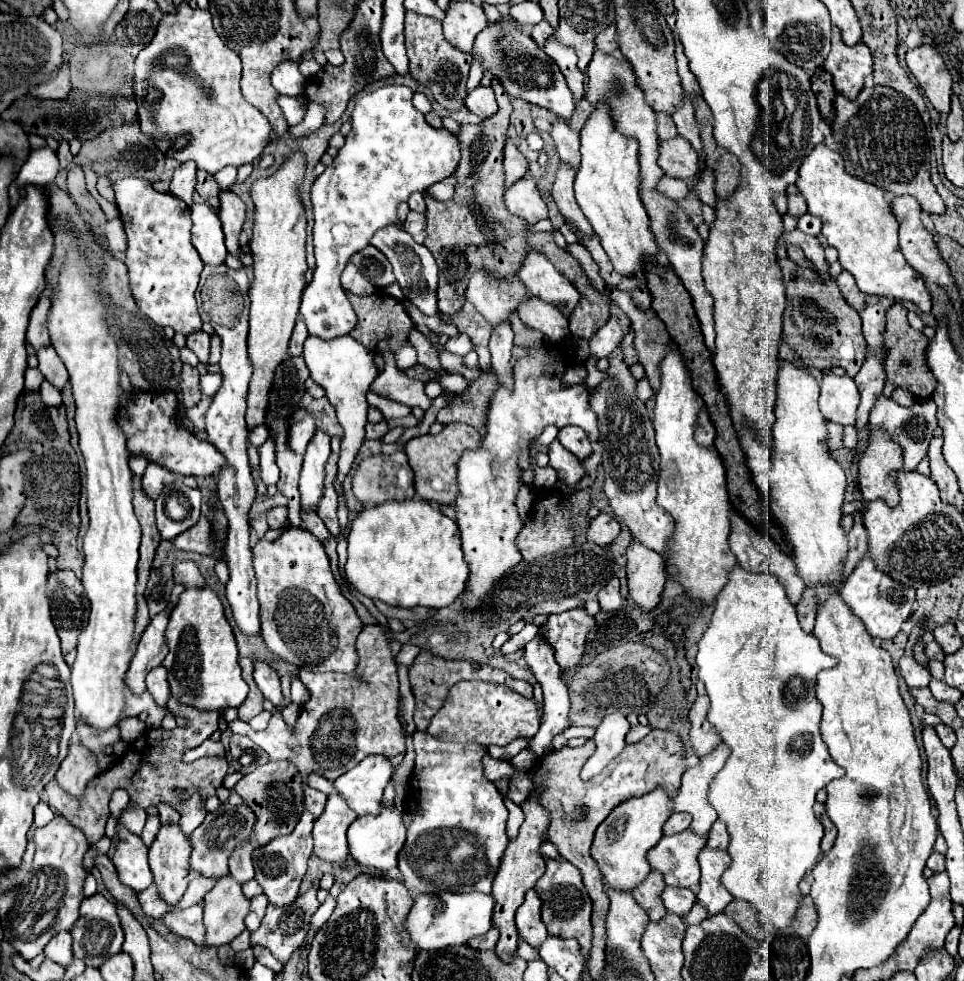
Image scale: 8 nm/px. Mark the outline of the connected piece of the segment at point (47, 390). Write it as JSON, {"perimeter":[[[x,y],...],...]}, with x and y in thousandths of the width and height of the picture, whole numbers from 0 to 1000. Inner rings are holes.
{"perimeter":[[[51,389],[43,391],[43,408],[47,410],[47,414],[63,414],[63,400],[59,396],[55,396]]]}

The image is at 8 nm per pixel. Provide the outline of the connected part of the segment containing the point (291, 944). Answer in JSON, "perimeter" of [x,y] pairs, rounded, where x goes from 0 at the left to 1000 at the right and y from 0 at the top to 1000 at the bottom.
{"perimeter":[[[325,897],[325,903],[316,911],[308,913],[308,917],[304,917],[300,924],[279,922],[269,948],[260,952],[260,966],[275,964],[277,968],[281,968],[285,972],[285,977],[289,977],[291,981],[298,981],[300,975],[314,962],[314,958],[318,954],[318,948],[321,948],[321,938],[323,938],[325,930],[331,926],[329,907],[331,907],[331,897]]]}

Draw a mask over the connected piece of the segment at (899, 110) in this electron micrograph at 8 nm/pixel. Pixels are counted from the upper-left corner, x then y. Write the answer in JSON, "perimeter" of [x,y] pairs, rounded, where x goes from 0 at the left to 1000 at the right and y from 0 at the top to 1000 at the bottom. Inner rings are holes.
{"perimeter":[[[897,88],[887,102],[881,102],[874,96],[866,96],[864,110],[866,110],[866,120],[862,124],[862,137],[866,141],[868,155],[877,163],[877,173],[881,177],[901,188],[910,188],[926,200],[943,198],[955,208],[955,214],[964,218],[980,216],[980,208],[964,183],[964,161],[962,159],[966,159],[966,153],[960,141],[960,128],[957,124],[949,122],[951,110],[947,108],[943,100],[939,100],[935,94],[920,90],[920,88]]]}

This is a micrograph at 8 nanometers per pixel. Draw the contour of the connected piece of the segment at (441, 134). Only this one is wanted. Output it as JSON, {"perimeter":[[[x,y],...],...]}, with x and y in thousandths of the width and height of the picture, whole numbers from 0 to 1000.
{"perimeter":[[[397,88],[372,100],[364,116],[364,135],[358,149],[323,192],[327,216],[325,251],[329,275],[314,298],[312,322],[323,343],[345,347],[360,343],[370,330],[370,322],[358,296],[350,296],[352,281],[362,263],[385,249],[387,239],[399,230],[414,230],[412,208],[426,196],[468,179],[478,163],[476,145],[464,133],[451,133],[428,108],[424,88]]]}

